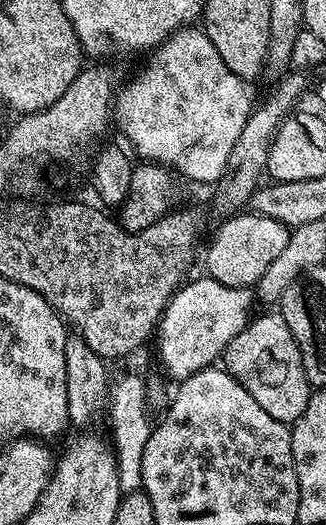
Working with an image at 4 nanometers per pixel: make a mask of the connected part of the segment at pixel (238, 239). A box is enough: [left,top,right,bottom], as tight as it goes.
[205,211,291,287]

